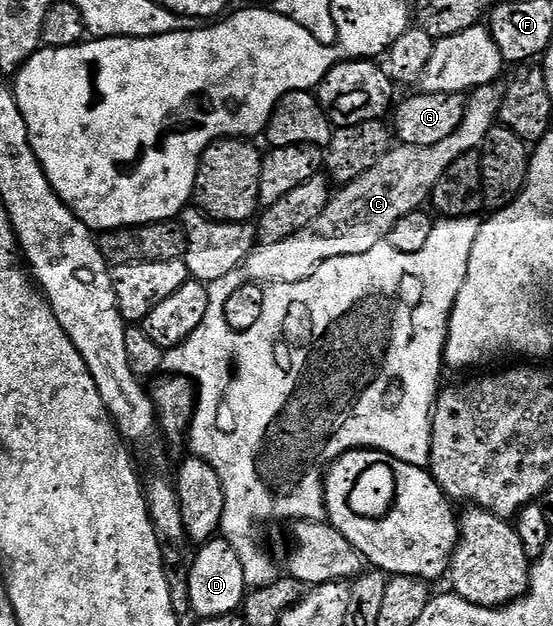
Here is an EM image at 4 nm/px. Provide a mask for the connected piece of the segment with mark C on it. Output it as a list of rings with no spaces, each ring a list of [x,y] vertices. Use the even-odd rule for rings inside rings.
[[[491,84],[471,90],[466,115],[462,123],[458,123],[458,131],[442,139],[442,143],[434,143],[430,147],[397,144],[359,179],[343,186],[329,201],[326,211],[314,219],[314,223],[309,223],[302,227],[302,231],[286,239],[257,244],[252,254],[244,260],[242,273],[248,276],[245,278],[265,287],[298,283],[314,275],[324,261],[346,255],[362,255],[362,251],[370,251],[381,244],[402,215],[410,215],[410,211],[421,208],[431,198],[438,179],[442,179],[454,159],[477,152],[483,146],[488,132],[500,116],[502,93],[496,88],[495,84]]]

